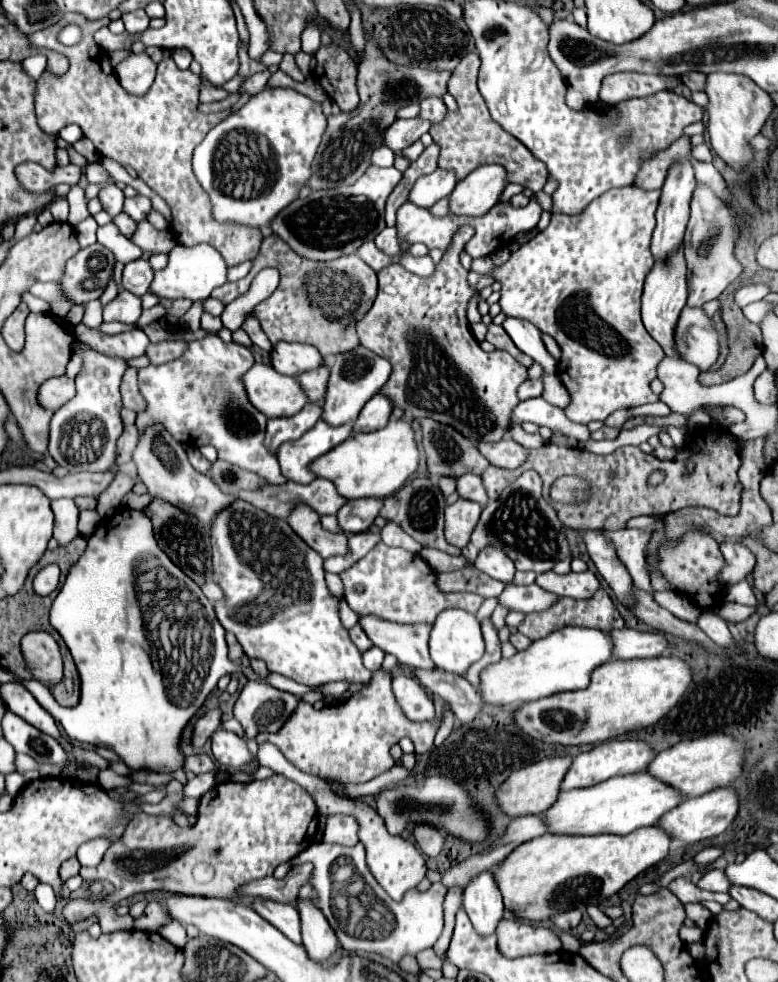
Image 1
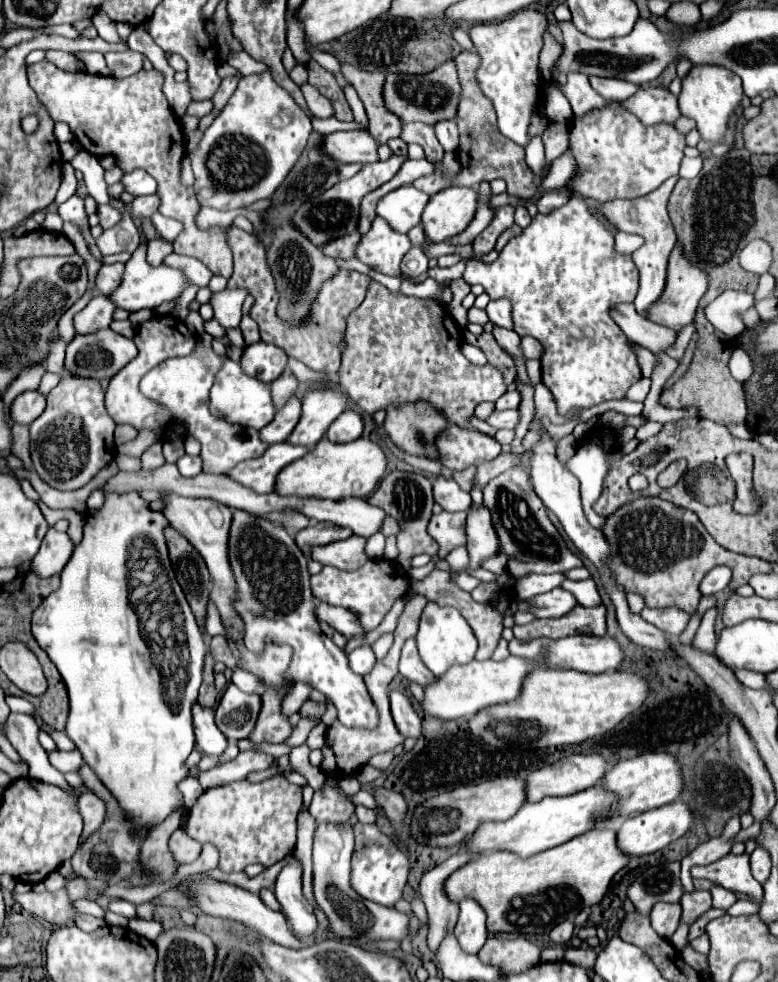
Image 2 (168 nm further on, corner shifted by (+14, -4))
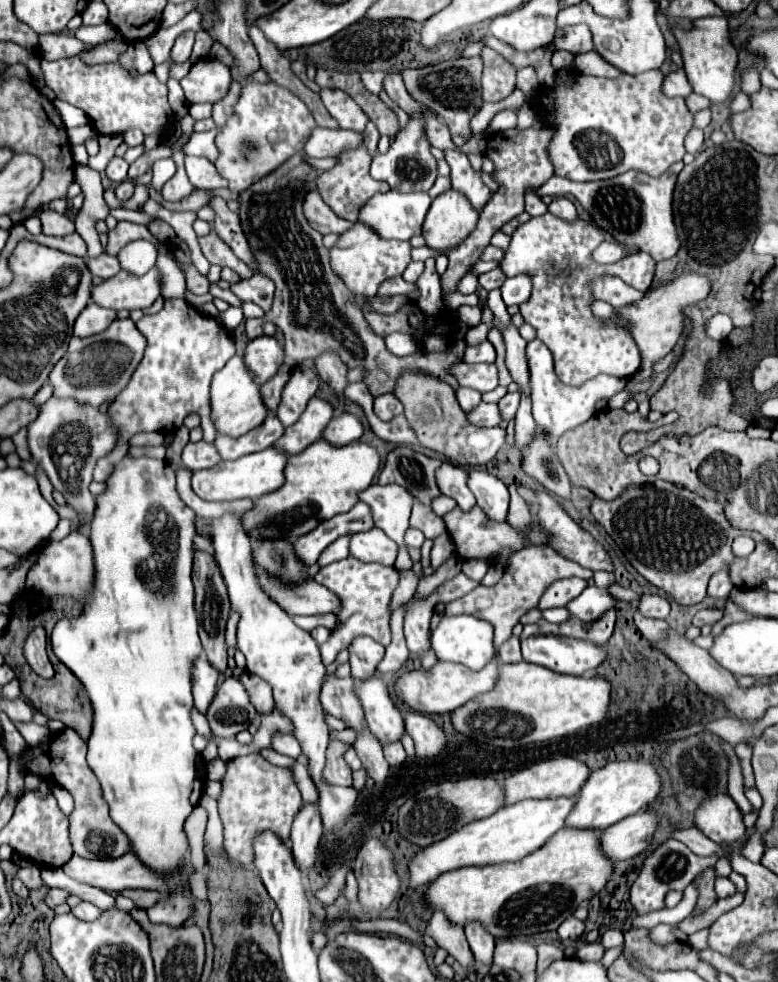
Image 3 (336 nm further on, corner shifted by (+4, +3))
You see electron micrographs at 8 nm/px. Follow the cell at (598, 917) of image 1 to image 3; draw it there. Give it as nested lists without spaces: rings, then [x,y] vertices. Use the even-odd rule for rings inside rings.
[[[607,929],[607,931],[601,935],[601,945],[603,945],[605,949],[623,945],[623,933],[617,931],[617,929]]]

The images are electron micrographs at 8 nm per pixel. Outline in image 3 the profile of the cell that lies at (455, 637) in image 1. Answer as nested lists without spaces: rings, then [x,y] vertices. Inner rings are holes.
[[[457,615],[457,617],[443,617],[439,627],[431,635],[431,647],[437,653],[439,661],[453,661],[463,663],[471,671],[483,669],[491,659],[495,659],[497,649],[493,645],[493,629],[491,623],[471,617],[471,615]]]

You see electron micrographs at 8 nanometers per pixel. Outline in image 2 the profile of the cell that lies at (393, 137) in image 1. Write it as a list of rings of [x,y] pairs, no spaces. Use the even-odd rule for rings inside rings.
[[[367,130],[333,132],[325,136],[325,152],[337,162],[359,162],[359,164],[377,162],[379,146],[381,144]]]

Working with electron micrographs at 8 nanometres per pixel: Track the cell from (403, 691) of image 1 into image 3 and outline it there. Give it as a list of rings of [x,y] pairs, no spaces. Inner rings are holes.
[[[407,711],[405,729],[413,737],[417,757],[421,759],[435,759],[437,755],[441,755],[447,749],[445,733],[427,715],[421,715],[417,711]]]

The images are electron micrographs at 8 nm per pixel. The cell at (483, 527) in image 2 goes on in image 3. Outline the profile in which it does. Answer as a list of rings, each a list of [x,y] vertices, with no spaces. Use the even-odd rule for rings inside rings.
[[[475,469],[475,471],[469,471],[467,485],[477,499],[477,505],[491,519],[505,521],[507,509],[509,509],[509,491],[501,479],[493,477],[481,469]]]

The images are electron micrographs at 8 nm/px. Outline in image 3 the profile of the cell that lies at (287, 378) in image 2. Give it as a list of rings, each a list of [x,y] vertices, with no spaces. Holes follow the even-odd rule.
[[[281,365],[279,371],[275,373],[275,377],[271,377],[271,381],[261,385],[261,389],[263,389],[263,405],[267,405],[267,409],[271,409],[271,413],[275,413],[275,409],[279,405],[281,391],[283,391],[285,383],[291,377],[291,369],[293,367],[289,367],[289,365]]]

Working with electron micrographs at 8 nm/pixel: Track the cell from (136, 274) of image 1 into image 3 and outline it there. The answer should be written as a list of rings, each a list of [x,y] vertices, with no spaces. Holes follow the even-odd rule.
[[[101,253],[99,257],[93,257],[93,259],[87,257],[87,267],[91,269],[93,275],[97,275],[101,279],[109,279],[121,271],[117,257],[111,257],[107,253]]]

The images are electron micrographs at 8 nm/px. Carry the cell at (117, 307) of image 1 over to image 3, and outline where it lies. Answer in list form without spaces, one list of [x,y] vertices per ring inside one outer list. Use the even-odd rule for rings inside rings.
[[[89,303],[77,317],[75,325],[73,325],[73,335],[75,337],[91,337],[97,335],[101,331],[105,331],[111,321],[115,321],[115,311],[111,309],[103,309],[95,303]]]

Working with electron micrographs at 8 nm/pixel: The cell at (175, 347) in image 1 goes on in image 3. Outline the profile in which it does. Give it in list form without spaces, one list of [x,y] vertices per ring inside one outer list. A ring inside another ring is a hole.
[[[165,299],[165,305],[157,315],[143,315],[135,325],[147,339],[145,357],[129,385],[109,407],[111,425],[119,427],[119,445],[115,445],[107,457],[97,461],[93,471],[95,481],[105,481],[111,475],[113,465],[125,457],[129,439],[135,433],[171,433],[183,425],[183,419],[189,413],[201,415],[200,425],[205,441],[215,441],[215,427],[209,419],[209,383],[213,373],[235,355],[235,333],[223,327],[215,317],[191,307],[185,299]]]

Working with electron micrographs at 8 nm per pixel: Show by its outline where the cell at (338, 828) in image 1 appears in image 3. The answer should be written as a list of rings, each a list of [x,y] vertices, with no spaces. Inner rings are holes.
[[[329,739],[329,749],[327,749],[327,765],[325,765],[325,781],[333,785],[351,785],[351,767],[345,763],[343,755],[349,749],[347,743],[339,739]]]

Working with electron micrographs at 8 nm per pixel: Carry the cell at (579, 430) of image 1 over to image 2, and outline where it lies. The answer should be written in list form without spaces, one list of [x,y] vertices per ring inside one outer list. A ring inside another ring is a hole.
[[[515,408],[515,410],[503,410],[503,412],[495,410],[495,412],[489,416],[487,424],[491,424],[493,428],[515,428],[519,416],[521,416],[521,414],[519,414],[519,408]]]

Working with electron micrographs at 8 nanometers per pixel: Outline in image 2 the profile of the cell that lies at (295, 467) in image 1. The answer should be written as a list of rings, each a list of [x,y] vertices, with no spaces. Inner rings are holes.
[[[289,442],[271,444],[263,456],[237,464],[237,468],[233,468],[233,472],[229,472],[227,476],[253,488],[255,492],[269,494],[269,492],[275,492],[277,474],[287,464],[295,462],[297,458],[303,458],[307,452],[309,452],[307,446],[295,446]]]

